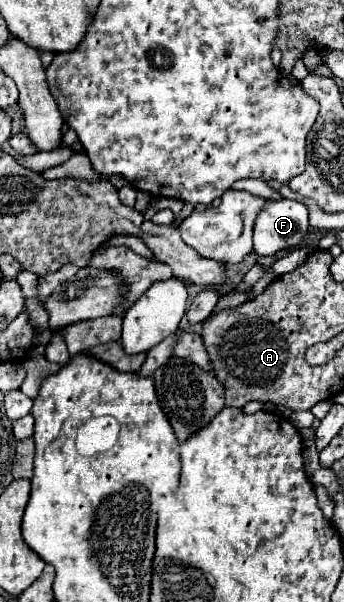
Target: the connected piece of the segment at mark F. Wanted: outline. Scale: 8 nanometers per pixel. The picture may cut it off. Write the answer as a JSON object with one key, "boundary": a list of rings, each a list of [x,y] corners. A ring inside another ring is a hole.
{"boundary":[[[281,199],[267,201],[259,213],[253,231],[253,243],[257,255],[275,257],[281,251],[291,251],[309,235],[307,207],[301,201]]]}

